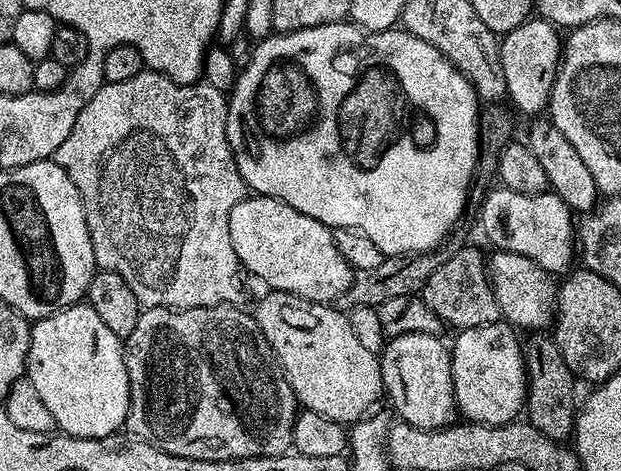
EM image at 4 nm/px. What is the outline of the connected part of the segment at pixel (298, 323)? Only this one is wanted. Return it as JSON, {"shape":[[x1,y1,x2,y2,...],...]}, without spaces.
{"shape":[[270,290,257,303,255,318,263,337,271,345,277,362,285,372,285,380,291,385,297,402,306,411,323,413,331,421,342,425,352,425,365,418,374,410,377,398,382,398,381,360,376,354,363,349,362,343,352,332,348,314,337,310,336,306,312,303,298,295,286,291]]}

